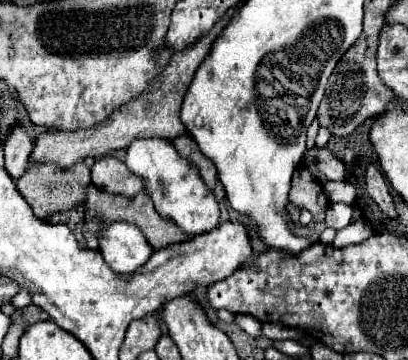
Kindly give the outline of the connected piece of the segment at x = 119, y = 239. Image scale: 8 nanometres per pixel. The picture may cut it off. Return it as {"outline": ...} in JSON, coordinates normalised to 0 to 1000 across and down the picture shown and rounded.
{"outline":[[[225,619],[225,642],[245,636],[245,703],[275,753],[319,764],[338,753],[377,703],[358,658],[333,625],[319,619]]]}

